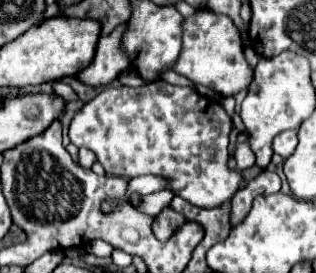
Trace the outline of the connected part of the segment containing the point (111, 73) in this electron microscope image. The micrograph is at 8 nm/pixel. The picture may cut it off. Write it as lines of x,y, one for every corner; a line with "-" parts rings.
122,22
108,36
100,38
94,62
78,74
78,78
84,84
90,84
90,86
110,84
130,66
130,60
126,58
126,54
122,50
122,36
126,32
126,26
128,26
128,22

